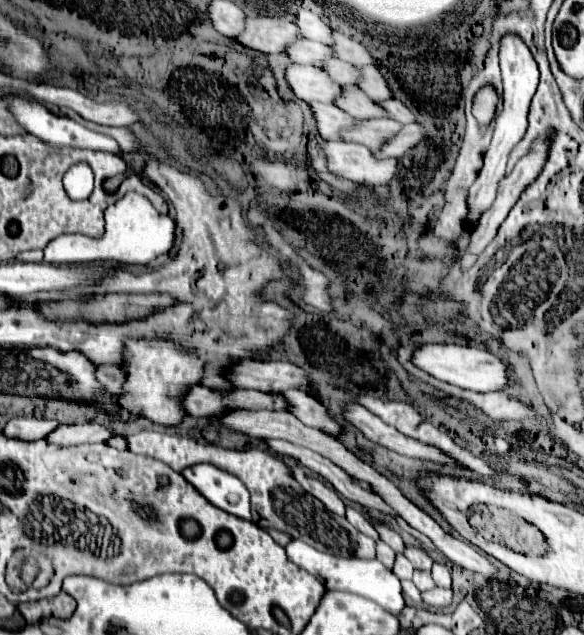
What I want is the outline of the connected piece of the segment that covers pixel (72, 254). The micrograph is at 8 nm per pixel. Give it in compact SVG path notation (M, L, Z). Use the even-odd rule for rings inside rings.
M135 192L125 194L119 202L111 204L105 210L105 234L101 238L89 238L81 234L63 234L55 240L51 240L44 249L43 261L47 264L91 264L91 262L123 262L123 264L149 264L161 254L167 254L175 240L175 222L169 218L165 220L165 214L159 214L151 202Z

